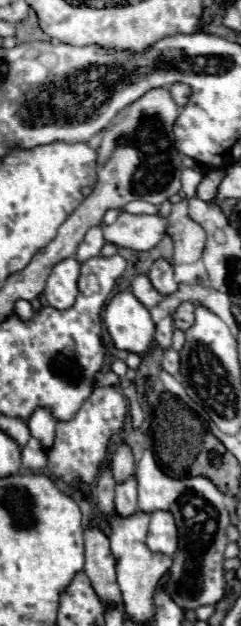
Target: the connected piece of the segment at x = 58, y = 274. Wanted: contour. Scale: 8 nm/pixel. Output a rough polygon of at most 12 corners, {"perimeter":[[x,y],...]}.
{"perimeter":[[58,262],[44,288],[48,304],[70,308],[78,294],[80,262]]}

